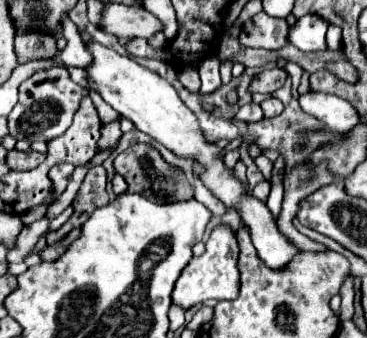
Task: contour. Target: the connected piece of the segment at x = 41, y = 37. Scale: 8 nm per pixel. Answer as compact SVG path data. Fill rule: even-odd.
M26 30L16 34L16 54L20 62L52 58L56 54L56 42L52 34L40 34L38 30Z

